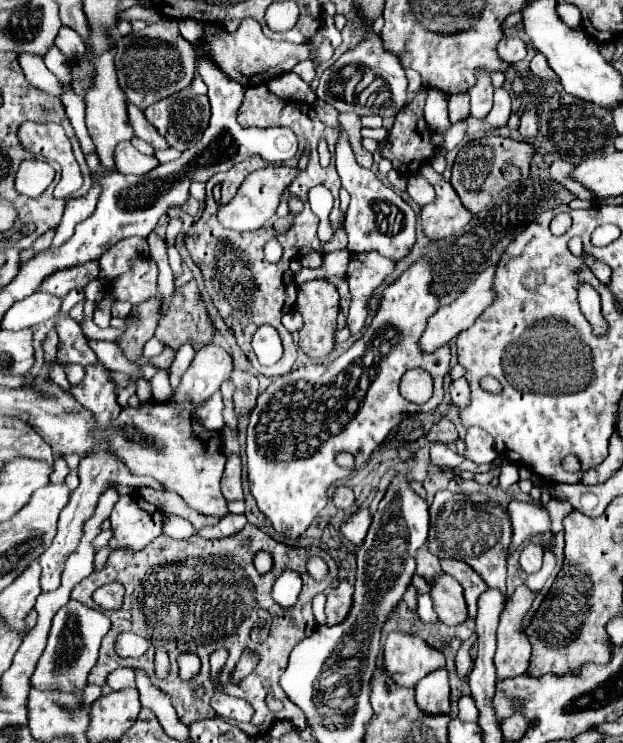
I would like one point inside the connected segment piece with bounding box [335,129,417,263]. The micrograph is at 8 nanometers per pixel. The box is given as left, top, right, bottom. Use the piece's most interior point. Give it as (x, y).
(378, 219)

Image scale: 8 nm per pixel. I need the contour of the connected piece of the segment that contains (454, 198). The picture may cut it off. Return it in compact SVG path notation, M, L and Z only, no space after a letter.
M423 165L419 171L437 191L435 201L421 207L423 233L429 239L443 239L459 233L465 225L469 225L473 215L463 207L451 183L445 181L439 173L435 173L431 165Z

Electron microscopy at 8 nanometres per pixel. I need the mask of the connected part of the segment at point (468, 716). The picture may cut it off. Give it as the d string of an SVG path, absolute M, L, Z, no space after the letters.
M465 695L459 699L459 719L463 721L477 721L479 713L475 709L475 701L471 701L471 695Z

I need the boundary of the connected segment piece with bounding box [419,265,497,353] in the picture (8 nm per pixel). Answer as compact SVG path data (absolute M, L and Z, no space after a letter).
M497 265L487 267L465 291L459 293L459 297L457 297L453 303L441 307L441 309L431 317L431 321L427 323L427 329L425 329L423 337L421 337L421 343L419 343L423 351L427 351L427 353L429 353L429 351L435 351L439 345L449 343L457 333L461 333L463 329L467 329L467 327L471 327L471 325L475 323L475 319L477 319L477 317L487 309L487 305L491 305L493 299L495 299L495 289L493 289L495 271L497 271Z

